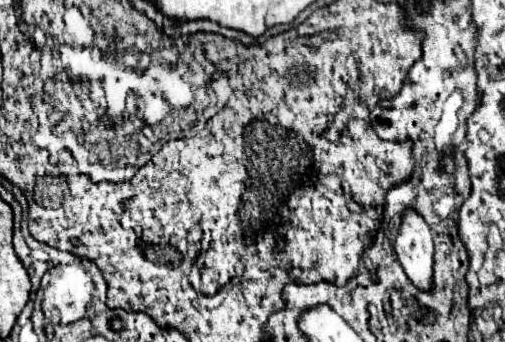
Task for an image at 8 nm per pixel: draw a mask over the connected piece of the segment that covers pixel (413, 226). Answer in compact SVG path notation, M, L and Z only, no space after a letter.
M412 207L404 209L402 213L402 225L398 231L398 239L394 243L394 251L406 275L414 281L414 285L428 291L432 285L434 265L432 233L424 217Z

